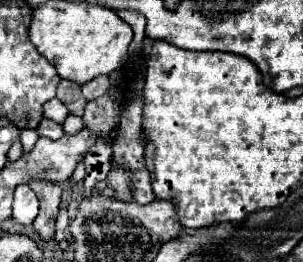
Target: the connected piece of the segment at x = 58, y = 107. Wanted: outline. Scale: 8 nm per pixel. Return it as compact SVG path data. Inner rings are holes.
M51 99L51 101L45 103L45 117L47 119L63 125L63 121L67 119L67 115L69 115L69 111L67 111L67 107L59 99Z

